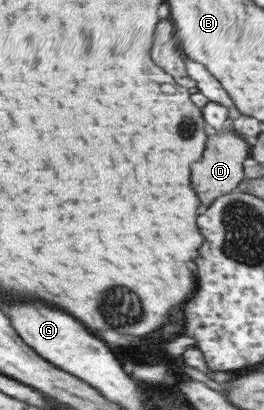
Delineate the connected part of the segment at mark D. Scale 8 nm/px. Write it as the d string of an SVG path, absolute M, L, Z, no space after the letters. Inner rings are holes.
M226 128L225 133L215 133L215 135L206 135L205 149L201 153L201 159L193 163L191 171L191 187L197 189L195 193L201 195L201 205L207 207L215 198L219 198L225 193L231 193L235 187L241 183L243 171L241 163L247 157L247 143L239 139L237 135L229 133Z

